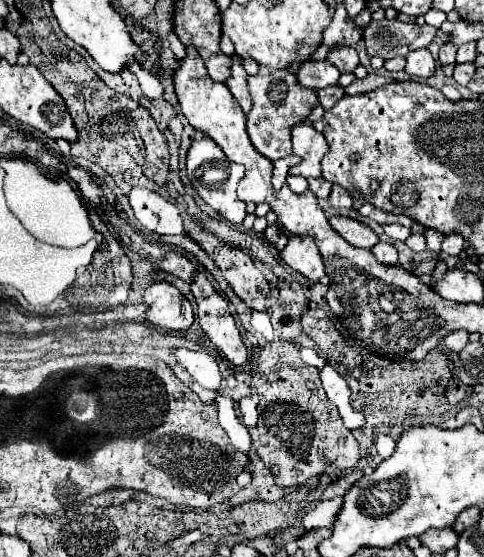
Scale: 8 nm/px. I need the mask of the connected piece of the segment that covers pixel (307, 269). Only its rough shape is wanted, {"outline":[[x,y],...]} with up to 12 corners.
{"outline":[[290,237],[286,265],[320,281],[324,263],[310,237]]}

